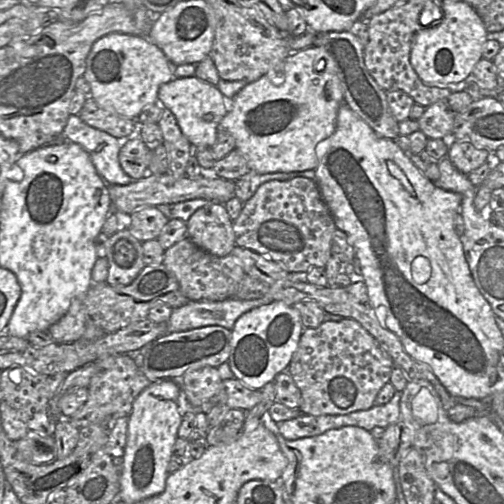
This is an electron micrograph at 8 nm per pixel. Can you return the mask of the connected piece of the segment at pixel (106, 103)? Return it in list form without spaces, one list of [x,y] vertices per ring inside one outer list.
[[[117,32],[107,34],[99,38],[93,43],[91,50],[86,59],[86,70],[84,72],[84,77],[89,82],[89,85],[90,85],[90,96],[95,100],[95,102],[98,104],[99,107],[113,114],[116,114],[125,118],[133,119],[133,120],[135,120],[139,116],[141,111],[147,105],[158,102],[158,90],[161,85],[176,78],[173,74],[173,65],[168,60],[168,58],[163,53],[163,51],[155,43],[150,41],[147,37],[134,36],[131,34],[123,34],[123,33],[117,33]]]

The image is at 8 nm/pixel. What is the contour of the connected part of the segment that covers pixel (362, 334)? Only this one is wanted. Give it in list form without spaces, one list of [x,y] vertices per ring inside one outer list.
[[[350,318],[324,320],[316,328],[305,328],[287,372],[301,391],[302,413],[320,415],[345,415],[367,410],[375,405],[381,388],[390,381],[394,361],[382,345],[373,338],[357,321]]]

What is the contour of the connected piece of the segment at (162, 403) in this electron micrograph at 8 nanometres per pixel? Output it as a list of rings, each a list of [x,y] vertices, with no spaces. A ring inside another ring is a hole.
[[[162,379],[152,382],[134,400],[128,416],[127,440],[122,456],[123,468],[119,473],[118,500],[135,503],[164,490],[169,474],[168,463],[183,416],[178,407],[181,392],[177,381]]]

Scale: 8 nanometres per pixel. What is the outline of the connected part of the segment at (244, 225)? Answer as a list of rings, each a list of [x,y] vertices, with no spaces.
[[[301,176],[284,181],[271,180],[262,183],[255,193],[243,203],[238,218],[233,221],[237,246],[265,256],[293,274],[306,274],[312,267],[326,267],[332,257],[331,241],[335,229],[333,217],[323,201],[315,181]]]

